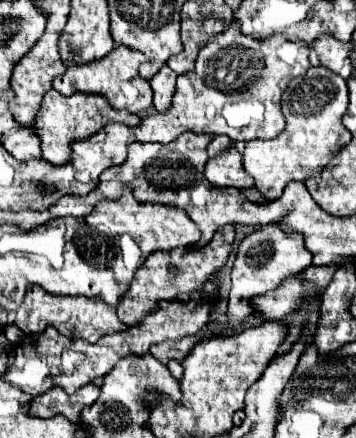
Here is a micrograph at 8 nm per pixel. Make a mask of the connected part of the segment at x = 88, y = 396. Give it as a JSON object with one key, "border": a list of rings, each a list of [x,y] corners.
{"border":[[[86,384],[76,394],[66,394],[60,386],[52,386],[48,392],[32,398],[30,414],[38,418],[52,418],[56,414],[66,416],[70,422],[80,422],[80,414],[86,406],[96,402],[100,396],[100,386]]]}

